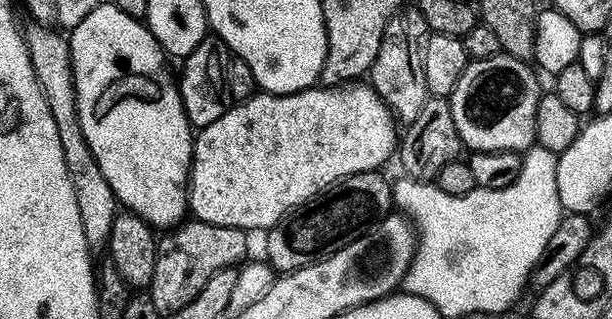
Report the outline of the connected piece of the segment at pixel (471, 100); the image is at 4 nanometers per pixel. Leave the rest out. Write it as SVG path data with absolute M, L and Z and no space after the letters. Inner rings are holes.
M497 52L489 58L468 60L461 79L457 79L457 87L453 87L450 95L453 123L457 123L459 138L468 150L477 153L517 153L532 148L535 140L535 120L537 119L537 103L541 96L539 81L535 78L536 70L528 62L519 61L508 53Z

